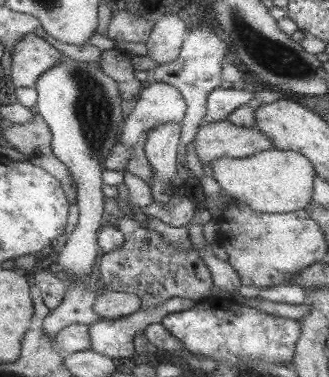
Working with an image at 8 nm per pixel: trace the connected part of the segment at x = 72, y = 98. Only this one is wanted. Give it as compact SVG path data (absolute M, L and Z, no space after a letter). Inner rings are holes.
M64 57L56 66L46 69L46 72L38 79L35 84L39 99L37 110L49 125L52 132L52 150L58 158L70 167L70 172L77 184L78 196L76 203L79 206L80 217L73 232L68 236L63 250L58 257L58 264L64 270L70 279L66 280L67 285L73 287L78 281L84 281L92 272L94 264L98 260L99 230L102 228L102 218L104 218L104 196L102 184L102 172L104 172L106 159L112 155L114 148L120 143L121 130L120 122L126 120L128 108L126 102L121 98L121 92L117 80L109 77L103 69L87 64L80 64L80 61L72 57Z

